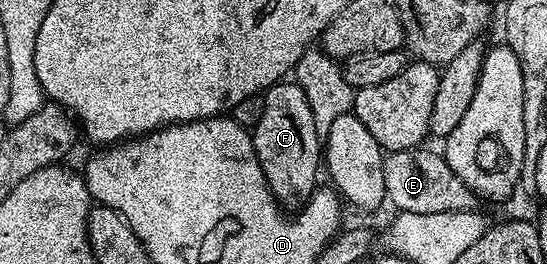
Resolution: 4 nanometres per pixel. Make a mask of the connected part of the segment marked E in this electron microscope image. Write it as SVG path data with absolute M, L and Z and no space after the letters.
M421 145L385 154L387 202L393 203L397 212L406 213L454 213L477 210L478 196L454 173L454 169L450 169L439 150L427 151L426 148L427 146Z

